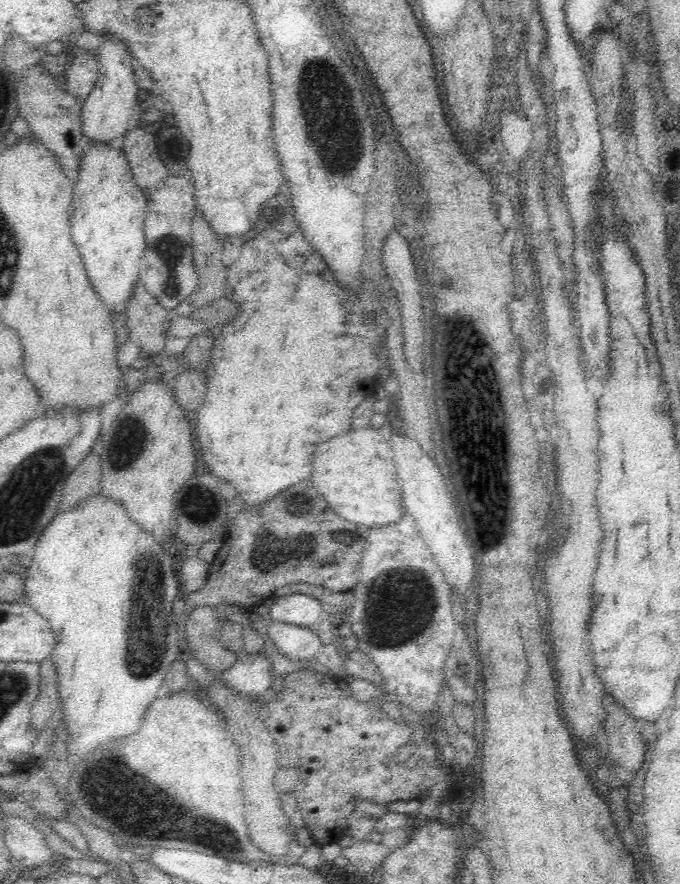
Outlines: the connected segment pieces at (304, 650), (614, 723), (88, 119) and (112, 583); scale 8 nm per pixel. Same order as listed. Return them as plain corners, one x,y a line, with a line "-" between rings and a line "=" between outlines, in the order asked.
270,623
268,640
272,641
277,651
304,667
306,662
318,654
320,639
311,627
300,627
286,623
=
604,693
604,709
606,709
606,722
603,723
610,759
615,765
622,765
628,770
640,770
646,754
646,746
642,737
634,730
633,720
616,699
=
108,37
97,44
95,52
99,75
94,88
82,102
80,131
88,143
94,145
111,144
112,140
121,137
129,129
131,114
141,94
134,81
134,58
126,49
126,43
116,40
118,37
=
96,494
86,499
83,505
78,505
64,514
58,514
56,518
52,518
52,522
46,526
46,532
42,532
38,546
32,552
36,558
32,560
30,570
26,570
30,574
25,580
25,596
28,605
36,610
42,618
46,618
54,633
54,646
52,646
54,658
52,658
52,662
48,660
47,664
50,665
52,675
57,682
59,697
63,701
61,704
64,704
63,712
68,712
63,717
64,722
66,722
66,740
64,741
66,742
66,750
70,750
70,756
66,758
66,762
74,766
74,764
80,764
82,758
90,758
90,754
94,754
94,748
104,746
108,740
118,740
118,738
130,736
140,726
140,720
144,716
142,712
146,712
146,708
156,698
172,663
178,658
178,650
182,648
177,632
180,619
173,615
173,605
181,601
183,593
178,593
178,580
176,580
176,574
172,572
172,560
168,554
164,554
164,550
156,542
156,537
144,534
138,528
138,524
134,524
128,518
128,514
122,510
120,503
114,502
104,495

